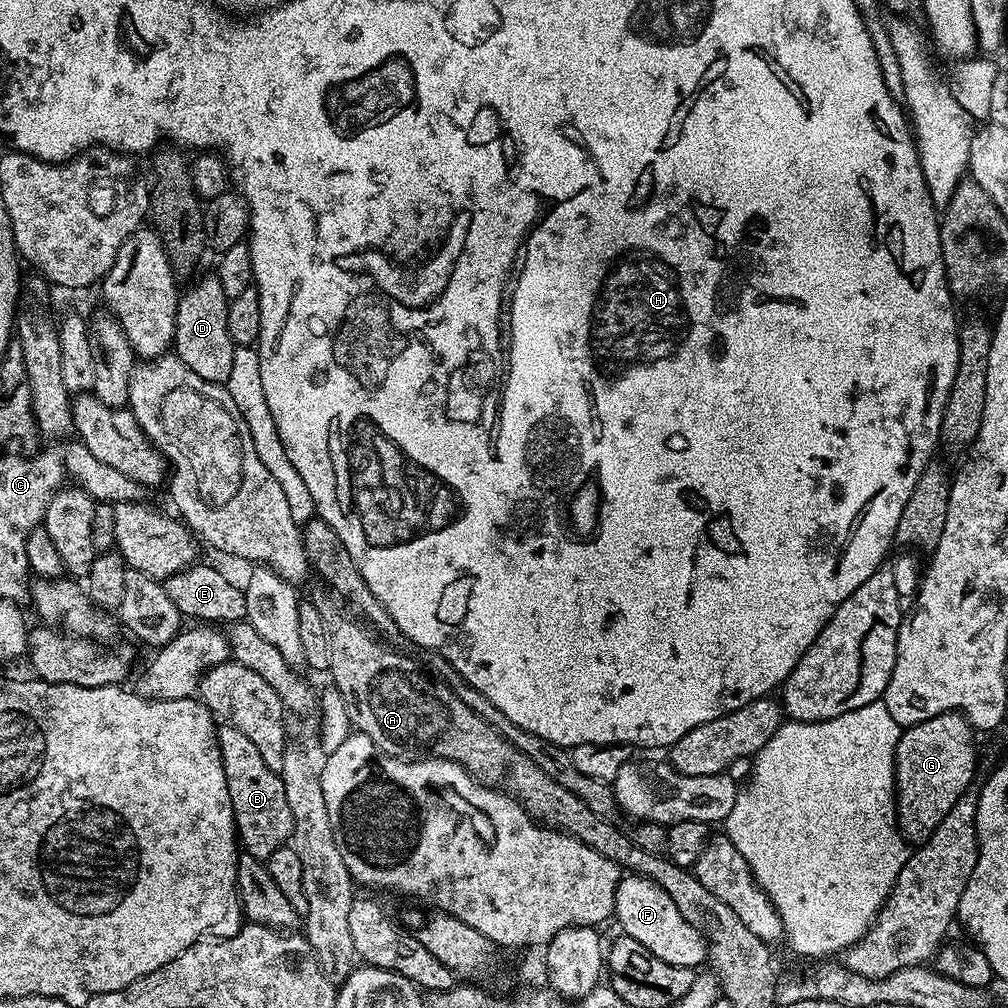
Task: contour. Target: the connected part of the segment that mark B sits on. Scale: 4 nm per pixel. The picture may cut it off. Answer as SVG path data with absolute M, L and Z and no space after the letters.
M224 726L219 729L218 739L220 742L220 761L226 774L226 786L230 790L230 800L236 818L236 830L239 843L247 855L253 856L256 860L267 861L274 850L285 847L292 839L294 830L294 814L290 814L290 802L286 802L286 786L282 786L280 773L270 770L262 754L258 754L254 742L242 734L242 730L231 726Z

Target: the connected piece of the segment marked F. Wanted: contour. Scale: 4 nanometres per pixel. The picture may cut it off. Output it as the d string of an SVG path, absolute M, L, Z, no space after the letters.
M628 874L623 877L616 891L616 911L614 920L620 923L619 931L623 935L634 938L634 942L642 942L654 958L662 958L670 966L699 969L708 958L708 943L704 936L678 911L674 901L662 886L647 880L645 876Z

